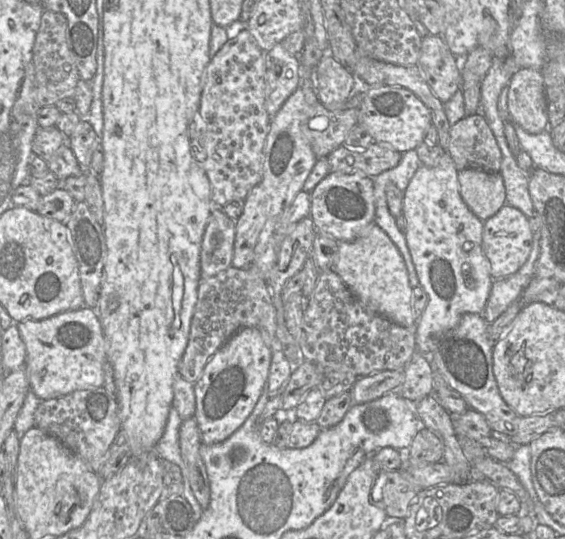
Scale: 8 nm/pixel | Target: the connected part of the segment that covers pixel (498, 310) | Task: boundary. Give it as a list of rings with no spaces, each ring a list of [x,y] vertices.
[[[534,232],[531,253],[517,272],[493,280],[487,303],[482,312],[484,319],[489,324],[496,320],[512,302],[521,297],[523,289],[534,277],[535,264],[539,256],[539,238],[539,232]]]

